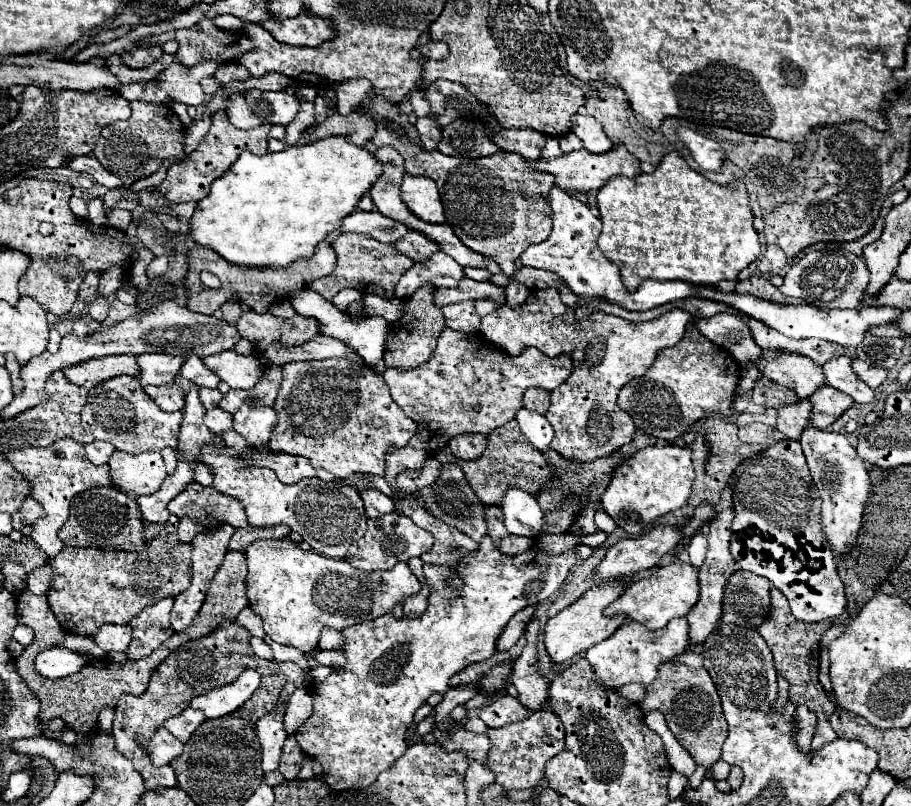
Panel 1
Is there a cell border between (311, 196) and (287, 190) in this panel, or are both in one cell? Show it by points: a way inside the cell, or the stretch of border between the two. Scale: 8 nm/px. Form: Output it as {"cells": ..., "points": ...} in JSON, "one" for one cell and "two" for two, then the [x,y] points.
{"cells":"one","points":[[299,196]]}

